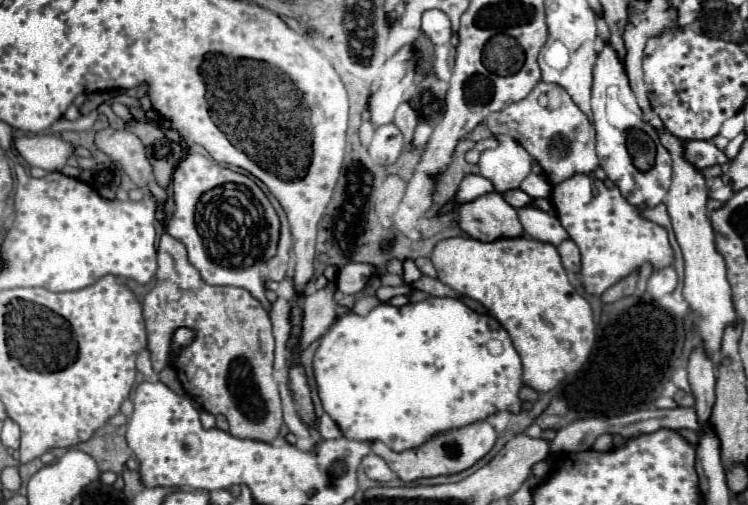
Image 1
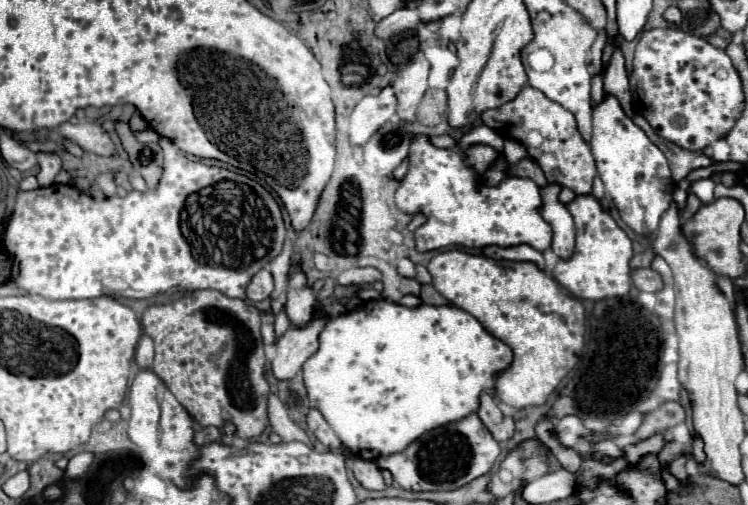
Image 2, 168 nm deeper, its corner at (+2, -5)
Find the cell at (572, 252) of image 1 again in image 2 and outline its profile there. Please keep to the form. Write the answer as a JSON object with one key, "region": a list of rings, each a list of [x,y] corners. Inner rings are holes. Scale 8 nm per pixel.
{"region":[[[546,184],[540,188],[542,196],[542,218],[552,226],[552,250],[562,258],[570,258],[574,252],[574,238],[576,228],[572,214],[568,212],[566,204],[558,200],[562,186],[560,184]]]}

